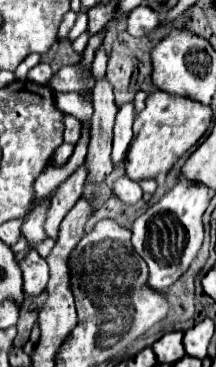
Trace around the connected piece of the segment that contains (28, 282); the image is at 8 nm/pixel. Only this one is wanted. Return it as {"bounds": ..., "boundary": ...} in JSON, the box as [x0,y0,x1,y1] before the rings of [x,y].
{"bounds":[20,248,48,296],"boundary":[[[32,248],[20,260],[22,276],[24,276],[24,292],[28,296],[40,294],[48,284],[48,264],[46,260]]]}

